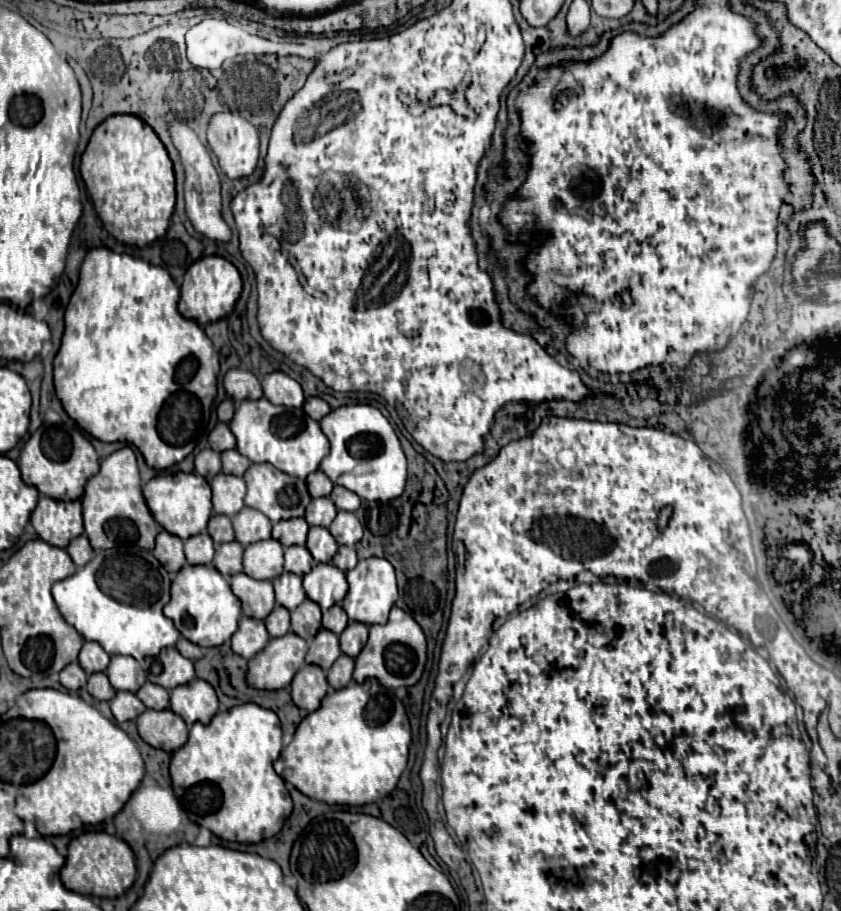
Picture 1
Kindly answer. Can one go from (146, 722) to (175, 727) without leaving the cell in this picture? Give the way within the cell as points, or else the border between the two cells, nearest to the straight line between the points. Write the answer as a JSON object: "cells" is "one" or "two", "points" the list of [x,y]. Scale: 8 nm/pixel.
{"cells":"one","points":[[161,737]]}

